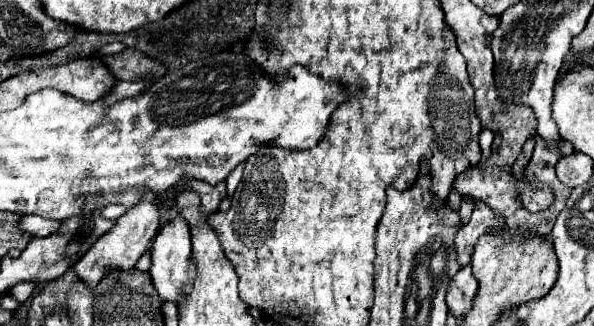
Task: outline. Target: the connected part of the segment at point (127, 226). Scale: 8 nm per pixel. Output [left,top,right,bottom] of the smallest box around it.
[73,197,159,287]

